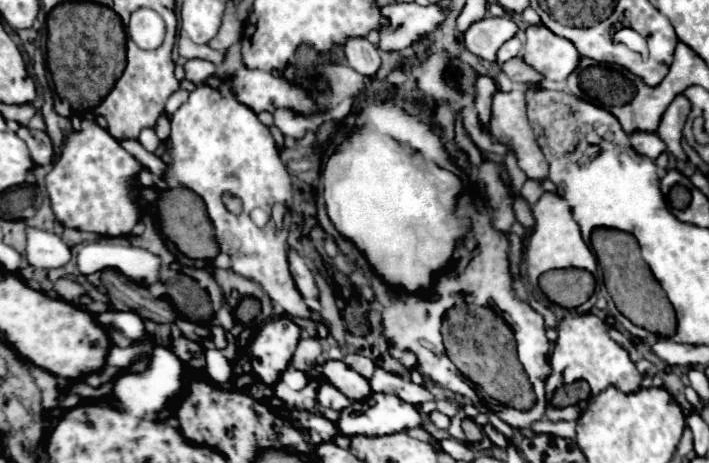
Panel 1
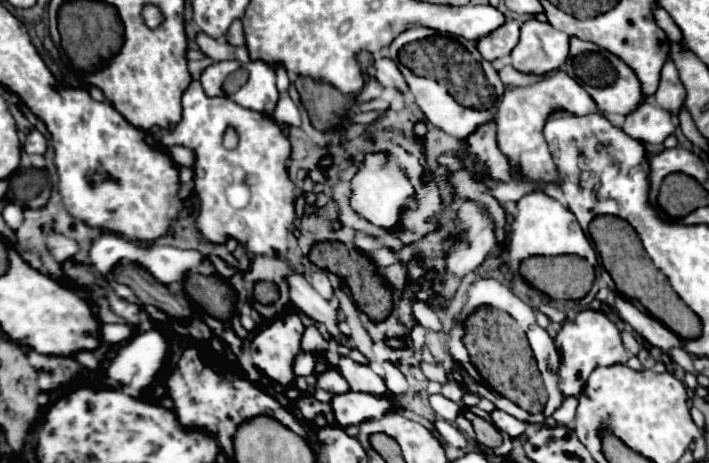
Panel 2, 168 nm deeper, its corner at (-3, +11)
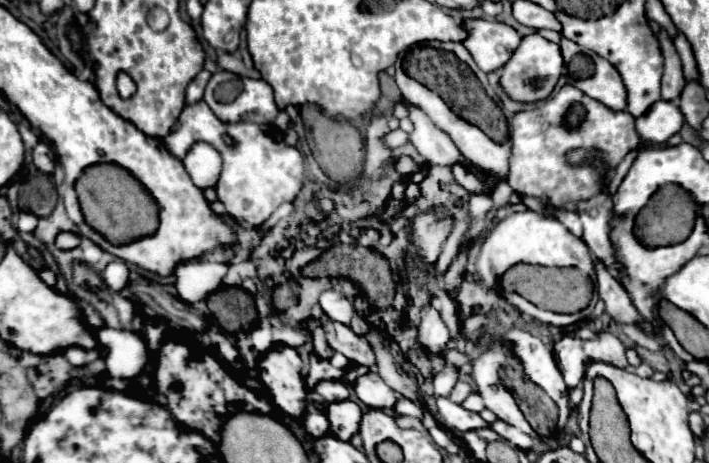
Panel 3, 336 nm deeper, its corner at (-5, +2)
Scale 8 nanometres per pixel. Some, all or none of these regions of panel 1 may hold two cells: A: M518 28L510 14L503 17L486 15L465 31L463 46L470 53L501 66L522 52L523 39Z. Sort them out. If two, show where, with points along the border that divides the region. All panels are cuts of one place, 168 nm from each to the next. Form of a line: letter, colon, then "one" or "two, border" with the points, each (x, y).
A: two, border (519, 35), (517, 34), (509, 38), (496, 51), (497, 61)

